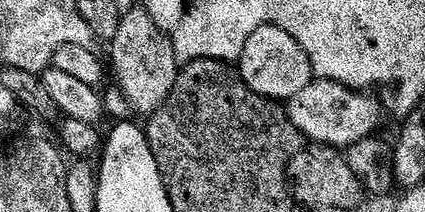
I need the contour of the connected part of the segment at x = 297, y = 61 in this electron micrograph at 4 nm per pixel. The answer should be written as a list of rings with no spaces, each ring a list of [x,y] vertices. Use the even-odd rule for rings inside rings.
[[[261,26],[248,36],[242,49],[242,57],[236,63],[237,73],[247,89],[260,97],[282,104],[295,98],[304,88],[315,81],[314,70],[310,67],[305,52],[292,36],[275,26]]]

